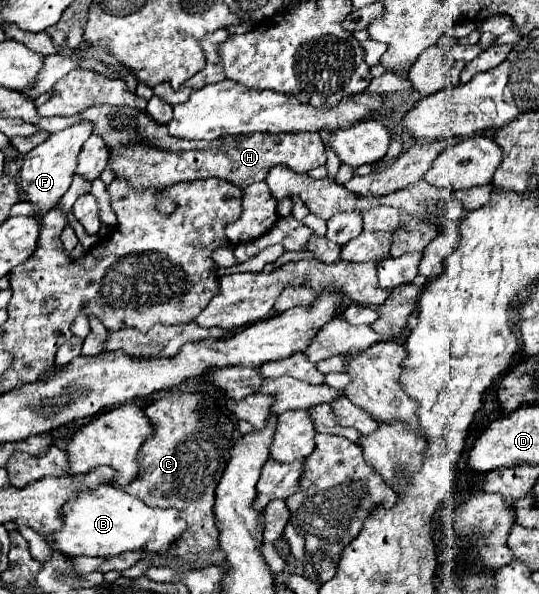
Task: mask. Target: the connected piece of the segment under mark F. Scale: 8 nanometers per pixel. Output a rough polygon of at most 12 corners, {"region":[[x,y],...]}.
{"region":[[90,122],[52,134],[24,156],[20,188],[34,216],[60,202]]}

